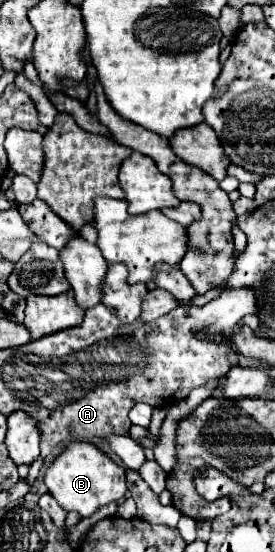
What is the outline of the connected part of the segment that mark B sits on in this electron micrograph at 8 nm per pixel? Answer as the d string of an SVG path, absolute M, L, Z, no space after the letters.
M72 441L72 445L68 445L68 449L50 463L44 475L44 483L64 511L76 511L80 517L90 517L102 505L108 505L112 501L120 503L126 493L124 469L96 445L82 441Z

